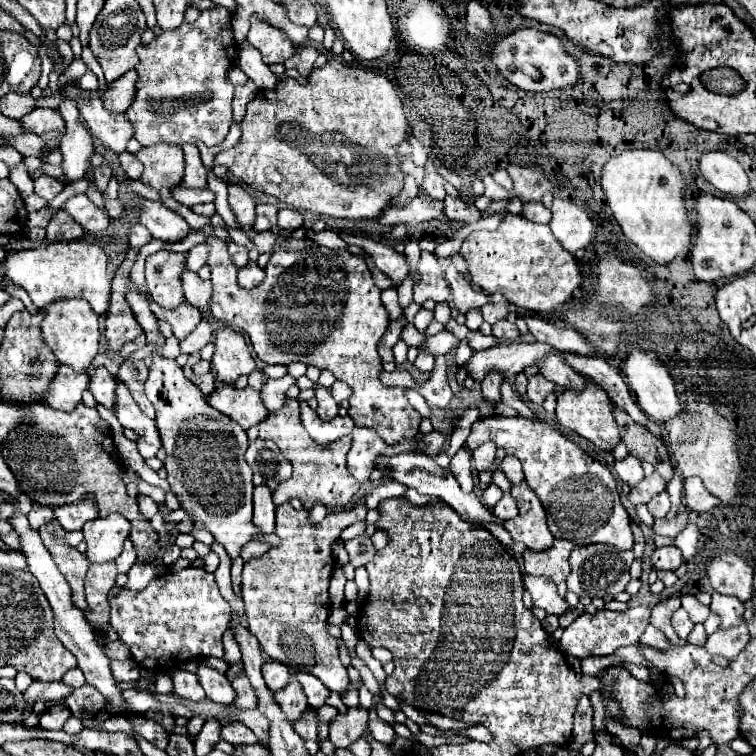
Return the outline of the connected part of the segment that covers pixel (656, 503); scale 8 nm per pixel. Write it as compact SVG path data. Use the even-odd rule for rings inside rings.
M660 492L658 496L654 496L654 498L648 502L648 512L650 512L654 518L664 518L664 516L670 512L668 492Z

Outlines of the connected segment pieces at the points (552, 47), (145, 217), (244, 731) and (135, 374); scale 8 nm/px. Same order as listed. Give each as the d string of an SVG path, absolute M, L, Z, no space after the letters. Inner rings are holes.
M518 28L512 34L492 42L486 46L486 54L490 56L496 70L514 86L530 92L550 92L556 88L572 86L580 78L580 68L576 58L568 56L562 48L562 42L546 32L538 32L534 28Z
M142 198L138 200L136 210L140 214L140 224L144 224L156 240L180 242L192 232L192 228L186 224L182 216L178 216L160 202Z
M236 722L224 724L220 728L220 738L230 742L230 744L254 744L254 742L258 742L256 734L252 734L250 728L246 728L244 724L236 724Z
M124 360L122 364L120 364L120 370L118 370L118 374L116 374L116 378L118 380L122 380L126 386L128 386L128 390L130 390L130 394L132 394L132 398L136 400L136 404L140 406L140 410L148 416L148 418L154 418L154 408L152 408L152 404L146 400L146 396L144 396L144 380L148 378L148 368L146 368L146 364L142 362L142 360Z

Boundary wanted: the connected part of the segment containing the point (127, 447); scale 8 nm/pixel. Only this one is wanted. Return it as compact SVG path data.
M97 404L96 409L100 417L111 427L111 432L114 432L114 442L116 442L116 448L118 448L118 456L120 460L130 466L144 482L152 484L152 486L160 486L164 492L170 490L170 484L166 480L160 480L160 476L144 462L144 458L140 456L138 448L136 448L136 442L128 440L123 434L123 428L119 423L116 415L109 411L101 404Z

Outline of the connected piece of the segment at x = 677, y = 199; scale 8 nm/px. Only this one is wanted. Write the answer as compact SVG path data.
M626 150L602 168L602 190L624 236L656 264L672 262L690 246L694 226L688 220L684 178L660 150Z

